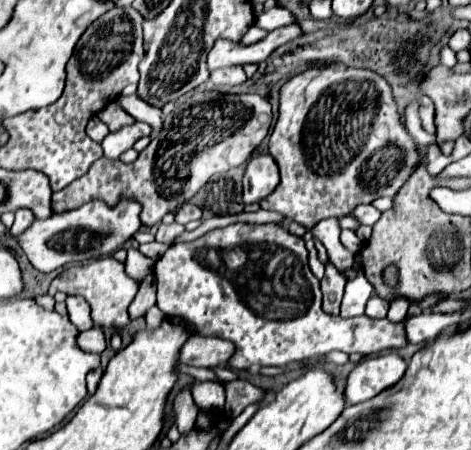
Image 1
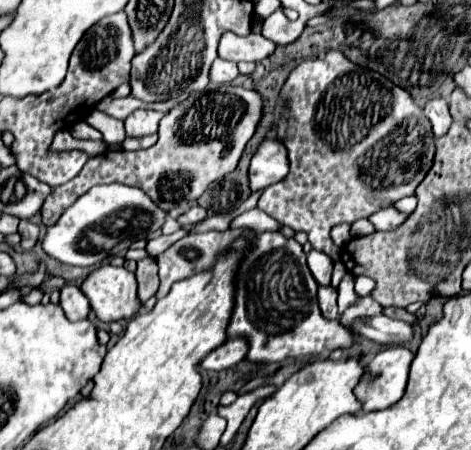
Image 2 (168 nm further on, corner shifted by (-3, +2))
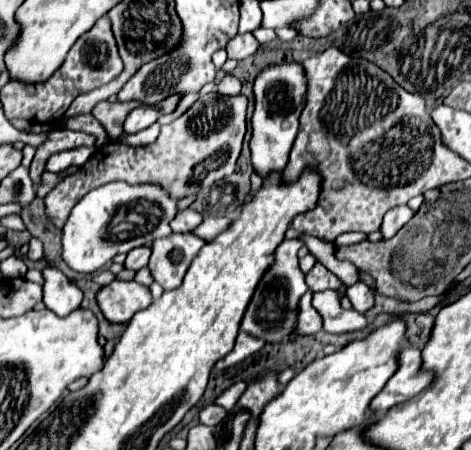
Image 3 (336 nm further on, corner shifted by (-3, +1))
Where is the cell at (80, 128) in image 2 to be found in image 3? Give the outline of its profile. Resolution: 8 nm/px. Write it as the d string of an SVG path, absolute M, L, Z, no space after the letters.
M67 128L49 132L45 142L37 148L35 158L31 162L31 168L29 168L35 188L41 184L41 174L45 172L45 164L47 164L49 156L63 152L63 150L71 150L71 148L79 148L79 146L93 146L93 144L95 144L95 136L91 136L91 134L73 132L73 130L67 130Z

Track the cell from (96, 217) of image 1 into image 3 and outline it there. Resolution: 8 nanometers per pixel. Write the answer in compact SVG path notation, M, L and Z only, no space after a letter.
M107 182L85 194L63 226L63 260L75 272L91 274L117 254L137 246L151 246L155 238L171 234L169 222L177 214L177 200L161 186Z

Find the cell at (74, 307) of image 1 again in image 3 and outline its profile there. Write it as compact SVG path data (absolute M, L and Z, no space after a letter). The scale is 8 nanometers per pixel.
M47 262L47 266L41 270L43 274L43 304L55 312L57 316L67 316L71 310L81 306L83 292L53 264Z

